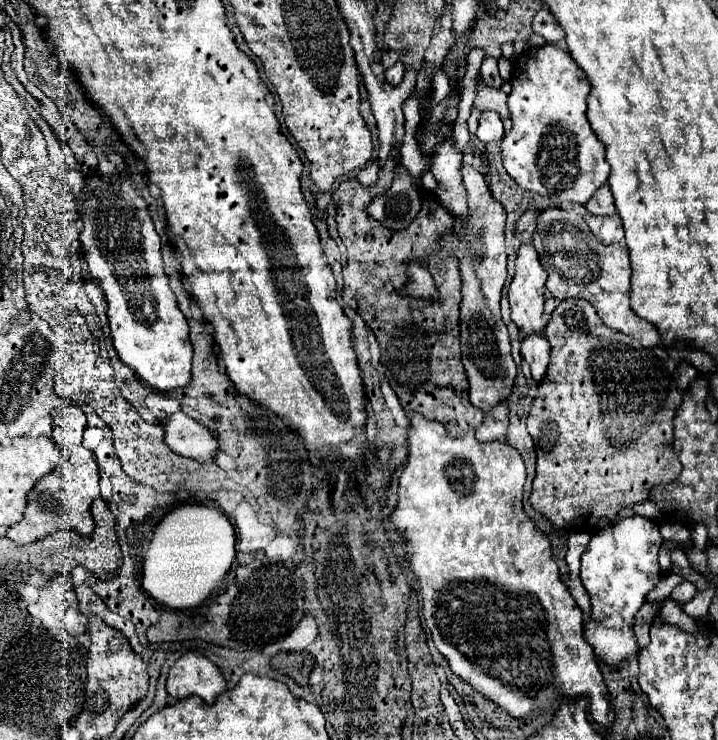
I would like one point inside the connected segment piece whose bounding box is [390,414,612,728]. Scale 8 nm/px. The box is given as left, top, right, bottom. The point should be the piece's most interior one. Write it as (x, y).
(494, 603)

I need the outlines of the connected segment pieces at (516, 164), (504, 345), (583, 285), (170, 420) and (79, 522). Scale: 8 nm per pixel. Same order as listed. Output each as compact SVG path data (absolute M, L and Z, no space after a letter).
M546 44L542 48L530 48L526 50L520 58L516 58L514 62L514 68L516 72L512 72L512 92L508 96L508 106L510 106L510 112L512 112L512 130L508 130L502 138L502 164L506 168L506 172L512 176L512 180L524 188L524 190L532 190L540 196L556 196L560 202L578 202L578 204L586 204L592 194L608 182L608 176L610 176L610 166L608 162L604 160L604 154L606 150L602 148L602 144L598 144L598 138L594 138L594 132L586 120L586 98L590 94L590 82L588 82L588 76L574 64L574 60L570 58L570 54L558 46L552 46L552 44Z
M462 166L462 178L468 190L468 216L470 216L470 222L466 226L456 226L456 234L458 234L458 254L456 256L460 260L460 276L462 276L462 304L460 304L462 364L466 368L468 382L470 382L470 402L482 412L488 412L492 406L504 402L510 396L512 384L516 378L516 364L510 354L508 330L500 318L500 292L506 280L506 252L504 252L506 212L502 204L494 200L484 176L476 168Z
M546 208L536 216L536 232L532 244L538 252L540 264L548 272L546 288L556 300L584 298L608 328L642 342L646 348L658 344L658 330L630 312L630 258L624 242L604 246L588 228L584 216L576 210Z
M176 412L164 418L162 426L164 426L164 442L174 454L194 458L194 460L214 458L216 438L198 420L190 418L184 412Z
M62 406L62 408L52 412L52 428L54 428L54 442L60 450L60 464L58 464L58 468L54 468L54 472L50 472L50 476L44 476L34 486L34 492L30 492L26 516L22 518L22 522L18 522L14 528L8 530L6 536L10 540L14 540L18 546L32 544L32 542L42 540L42 538L46 538L54 532L60 532L60 530L74 530L82 536L90 536L90 532L94 530L94 520L92 520L92 514L90 514L90 506L100 496L100 486L98 486L100 470L98 470L98 466L92 458L92 452L82 446L82 434L86 430L86 416L78 406Z

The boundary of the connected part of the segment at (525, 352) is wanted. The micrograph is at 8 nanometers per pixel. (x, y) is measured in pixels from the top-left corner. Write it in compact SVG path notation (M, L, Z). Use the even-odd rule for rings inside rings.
M530 336L530 340L522 340L522 358L530 364L532 380L540 384L546 376L550 346L544 336Z

